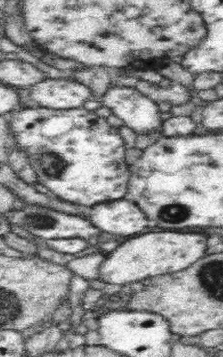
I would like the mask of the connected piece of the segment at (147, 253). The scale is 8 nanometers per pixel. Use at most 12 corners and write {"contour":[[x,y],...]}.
{"contour":[[150,232],[118,245],[100,280],[126,285],[188,268],[206,236]]}

